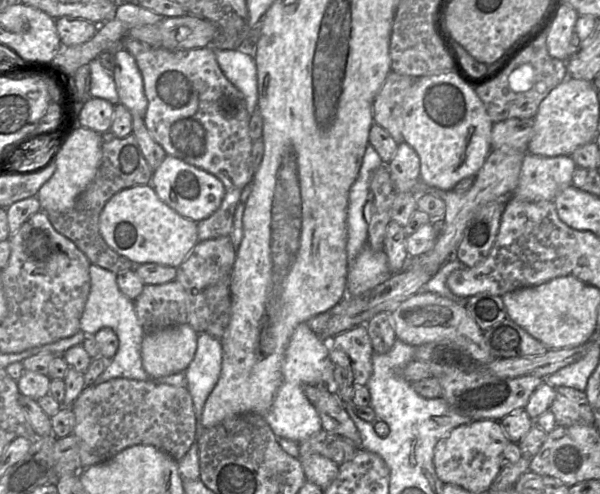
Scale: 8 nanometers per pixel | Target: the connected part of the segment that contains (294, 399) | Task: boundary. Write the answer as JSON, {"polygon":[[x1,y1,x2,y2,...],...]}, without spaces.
{"polygon":[[306,323,299,324,290,338,281,366,282,383,269,412,263,417,277,438,286,438,299,443,322,429,321,420,315,407,304,394,304,386,307,384,325,385,327,388,336,388,333,378,335,364,329,357,328,342,329,340,325,340,313,332]]}

